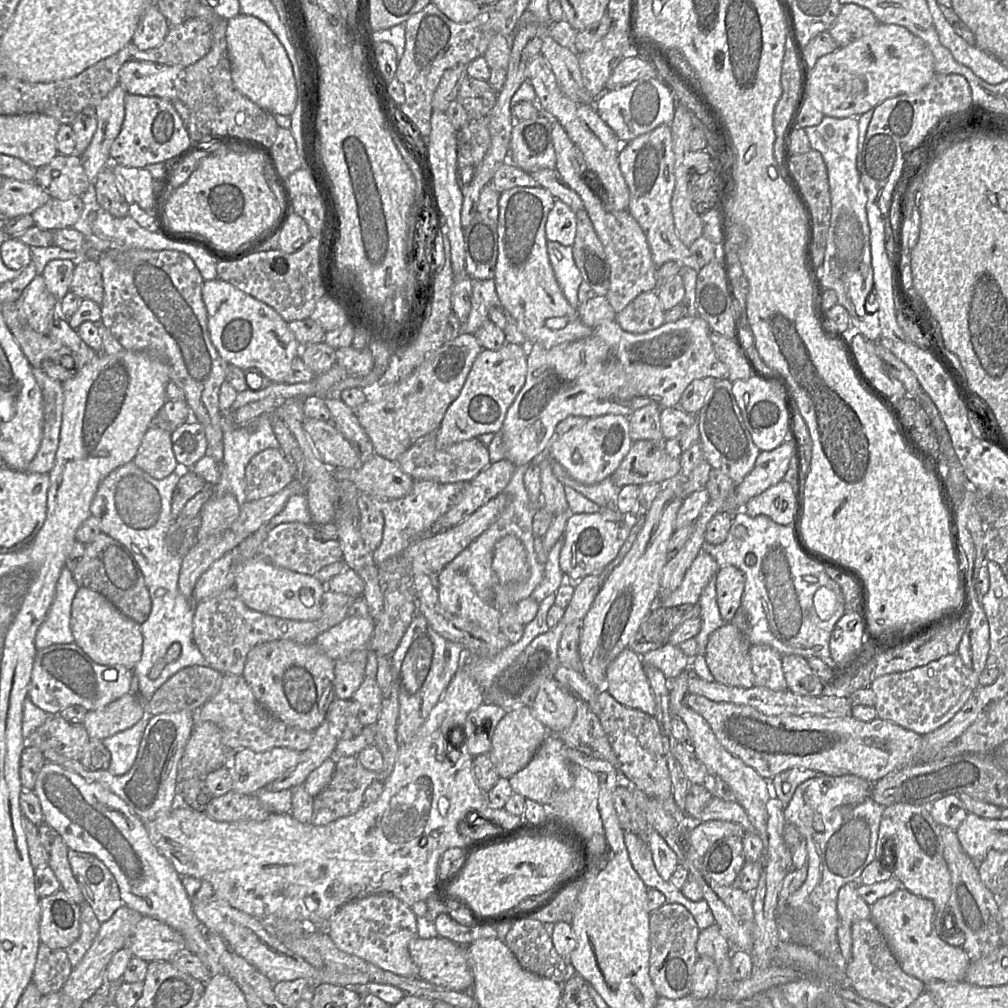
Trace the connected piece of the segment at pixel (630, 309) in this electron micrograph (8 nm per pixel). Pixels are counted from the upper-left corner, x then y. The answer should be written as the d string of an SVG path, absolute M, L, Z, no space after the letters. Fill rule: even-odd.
M647 291L616 314L615 320L624 331L641 334L663 325L664 313L657 291Z

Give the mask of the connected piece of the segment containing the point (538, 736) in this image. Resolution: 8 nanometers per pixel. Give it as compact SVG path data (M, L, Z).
M529 706L507 710L491 739L490 757L498 775L509 779L525 768L549 734L542 722L533 716Z

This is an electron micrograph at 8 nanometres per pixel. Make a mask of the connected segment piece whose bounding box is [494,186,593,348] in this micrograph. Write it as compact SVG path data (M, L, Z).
M541 186L514 187L502 192L498 200L495 289L501 307L515 320L518 330L524 335L528 344L539 343L546 348L587 338L593 332L593 328L582 322L576 308L572 307L565 298L549 260L545 224L555 200L554 196Z

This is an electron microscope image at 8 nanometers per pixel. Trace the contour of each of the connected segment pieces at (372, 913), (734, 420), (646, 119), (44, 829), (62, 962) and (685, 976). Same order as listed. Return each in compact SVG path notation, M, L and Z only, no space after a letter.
M390 894L369 895L339 908L325 925L334 945L341 951L357 956L379 968L404 977L418 977L418 967L409 955L409 944L418 938L417 917L410 907Z
M717 379L709 390L705 402L696 414L699 426L699 443L703 457L712 468L720 470L739 484L754 468L761 450L754 444L744 423L741 411L732 392L729 379Z
M640 78L615 90L605 90L594 103L600 117L615 132L621 143L628 143L661 124L670 124L675 113L676 99L659 78Z
M42 822L38 826L38 835L46 852L47 866L54 872L61 889L78 905L84 902L77 881L74 878L69 860L69 848L62 836L50 825Z
M40 942L32 981L42 995L59 993L71 971L66 950L52 949Z
M665 903L649 913L649 976L658 996L679 999L691 994L695 964L699 958L696 944L701 930L693 915L681 904Z

